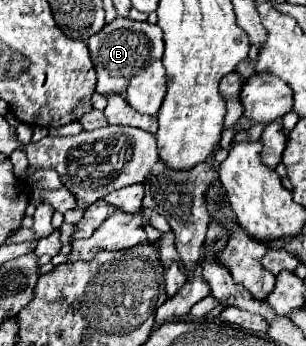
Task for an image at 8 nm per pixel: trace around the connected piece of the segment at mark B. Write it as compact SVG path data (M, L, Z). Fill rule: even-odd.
M117 18L107 24L101 32L93 34L89 40L89 52L97 70L97 92L107 94L123 94L127 82L133 74L141 72L145 64L163 56L163 32L159 26L151 26L147 22L131 22L127 18Z

